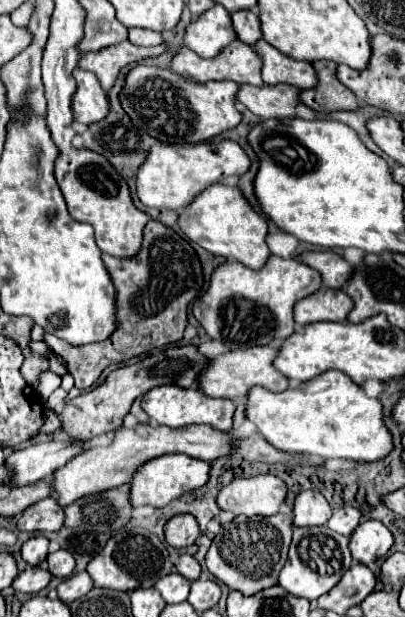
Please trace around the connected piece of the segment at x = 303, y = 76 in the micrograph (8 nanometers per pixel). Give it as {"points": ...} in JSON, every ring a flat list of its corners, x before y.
{"points":[[259,39,253,45,253,49,255,49,255,53,259,53,259,59,263,63,261,77,265,83,269,83,269,85,287,83,287,85,295,85,299,89,309,89,317,83,311,63,291,61,291,57,283,57,283,53,271,49,271,45,267,45,263,39]]}

